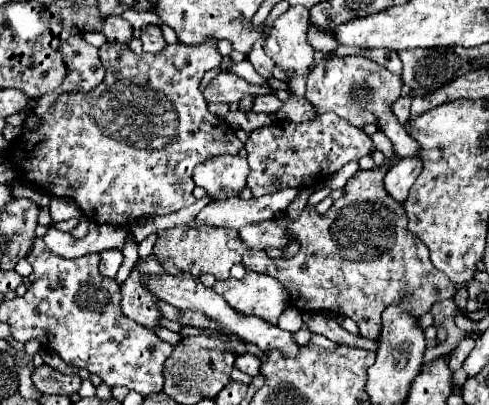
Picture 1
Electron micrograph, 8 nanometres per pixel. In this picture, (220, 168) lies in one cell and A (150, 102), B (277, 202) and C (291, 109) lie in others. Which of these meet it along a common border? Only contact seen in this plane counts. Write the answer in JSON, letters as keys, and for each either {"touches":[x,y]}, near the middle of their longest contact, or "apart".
{"A":{"touches":[205,160]},"B":{"touches":[225,196]},"C":"apart"}

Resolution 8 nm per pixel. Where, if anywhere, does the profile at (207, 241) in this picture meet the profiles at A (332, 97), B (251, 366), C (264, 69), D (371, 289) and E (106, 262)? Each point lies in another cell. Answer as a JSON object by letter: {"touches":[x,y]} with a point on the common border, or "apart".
{"A":"apart","B":"apart","C":"apart","D":{"touches":[244,244]},"E":"apart"}

